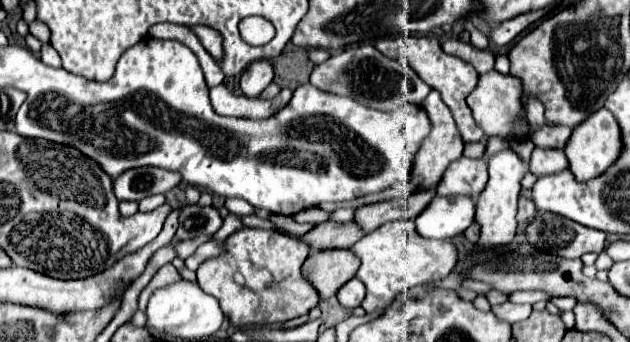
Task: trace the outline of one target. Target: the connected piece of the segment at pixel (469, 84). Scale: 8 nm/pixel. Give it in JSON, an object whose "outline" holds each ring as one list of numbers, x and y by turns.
{"outline":[[433,36,383,37,376,41,375,47,385,56,391,56,391,58,399,60,401,64,413,68,425,84,429,84,431,88,435,88,441,94,441,100,449,106,449,110,455,118,455,124,457,124,457,130,459,130,463,142,479,142,485,136,481,132,481,128,477,128,477,124,473,122,471,110,465,102,465,98,477,86,477,80,479,80,479,74,475,68,471,68,471,64,463,64,461,58,441,52,439,40]]}

